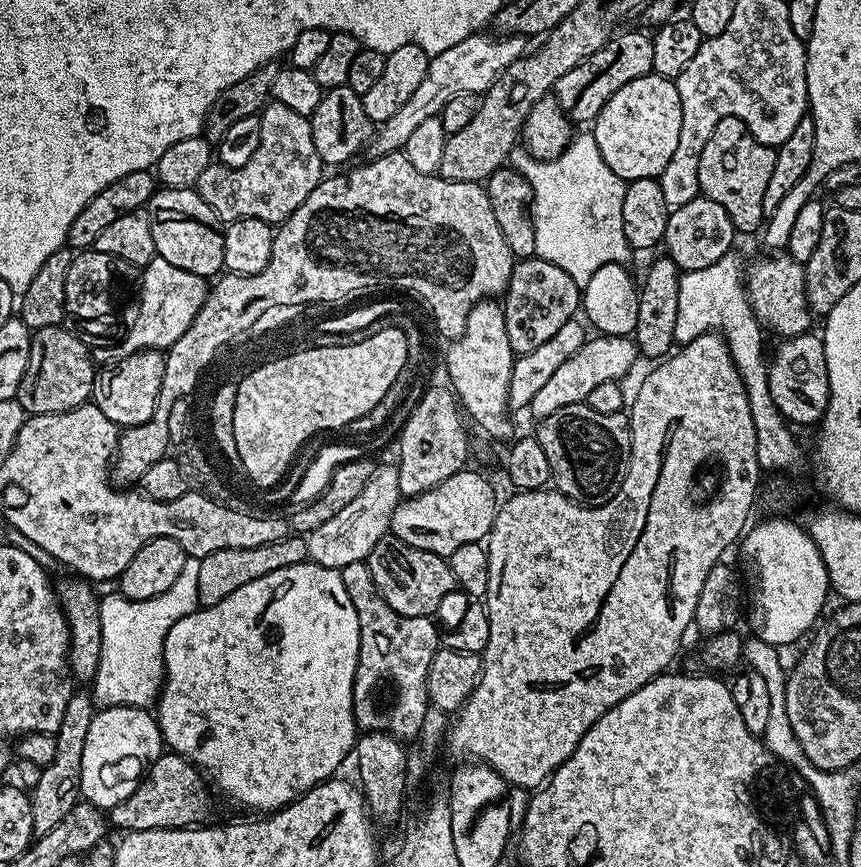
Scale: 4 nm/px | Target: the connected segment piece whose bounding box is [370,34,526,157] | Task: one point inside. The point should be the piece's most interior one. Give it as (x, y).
(471, 66)

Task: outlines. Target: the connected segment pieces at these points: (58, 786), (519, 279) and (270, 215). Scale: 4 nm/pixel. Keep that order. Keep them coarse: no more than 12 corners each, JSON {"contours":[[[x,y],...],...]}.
{"contours":[[[73,691],[54,733],[54,762],[30,789],[33,833],[81,803],[82,752],[98,709]],[[537,255],[512,265],[502,297],[516,356],[581,311],[582,288]],[[275,102],[246,166],[195,191],[221,221],[279,226],[322,179],[312,121]]]}

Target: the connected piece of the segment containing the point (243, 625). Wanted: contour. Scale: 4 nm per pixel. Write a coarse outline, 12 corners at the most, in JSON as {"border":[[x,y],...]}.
{"border":[[337,569],[170,626],[163,743],[256,814],[355,749]]}

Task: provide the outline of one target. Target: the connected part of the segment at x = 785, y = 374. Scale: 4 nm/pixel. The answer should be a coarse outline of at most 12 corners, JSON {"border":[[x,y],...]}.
{"border":[[781,339],[768,364],[773,409],[793,425],[828,408],[824,341]]}

